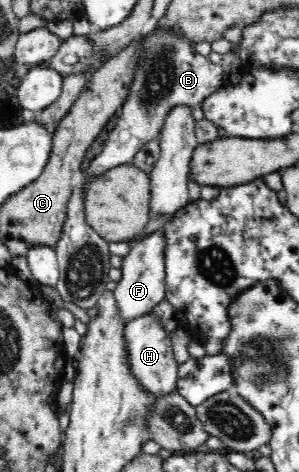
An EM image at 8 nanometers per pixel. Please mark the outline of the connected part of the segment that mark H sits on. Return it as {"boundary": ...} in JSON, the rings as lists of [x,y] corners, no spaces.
{"boundary":[[[147,313],[147,315],[131,321],[129,325],[123,327],[122,336],[128,372],[138,381],[140,387],[145,389],[145,392],[157,397],[176,391],[178,366],[173,358],[170,336],[165,333],[153,317],[152,313]]]}

